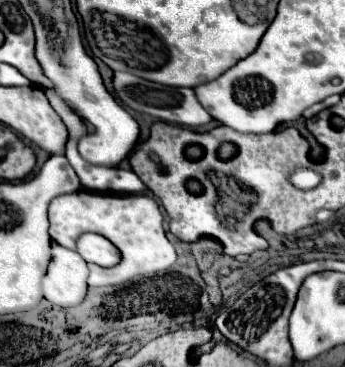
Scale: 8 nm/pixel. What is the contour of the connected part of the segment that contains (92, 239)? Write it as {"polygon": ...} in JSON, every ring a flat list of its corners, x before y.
{"polygon":[[84,233,78,239,78,249,76,249,84,261,96,263,100,267,112,267,120,263,120,251,112,241,98,233]]}

